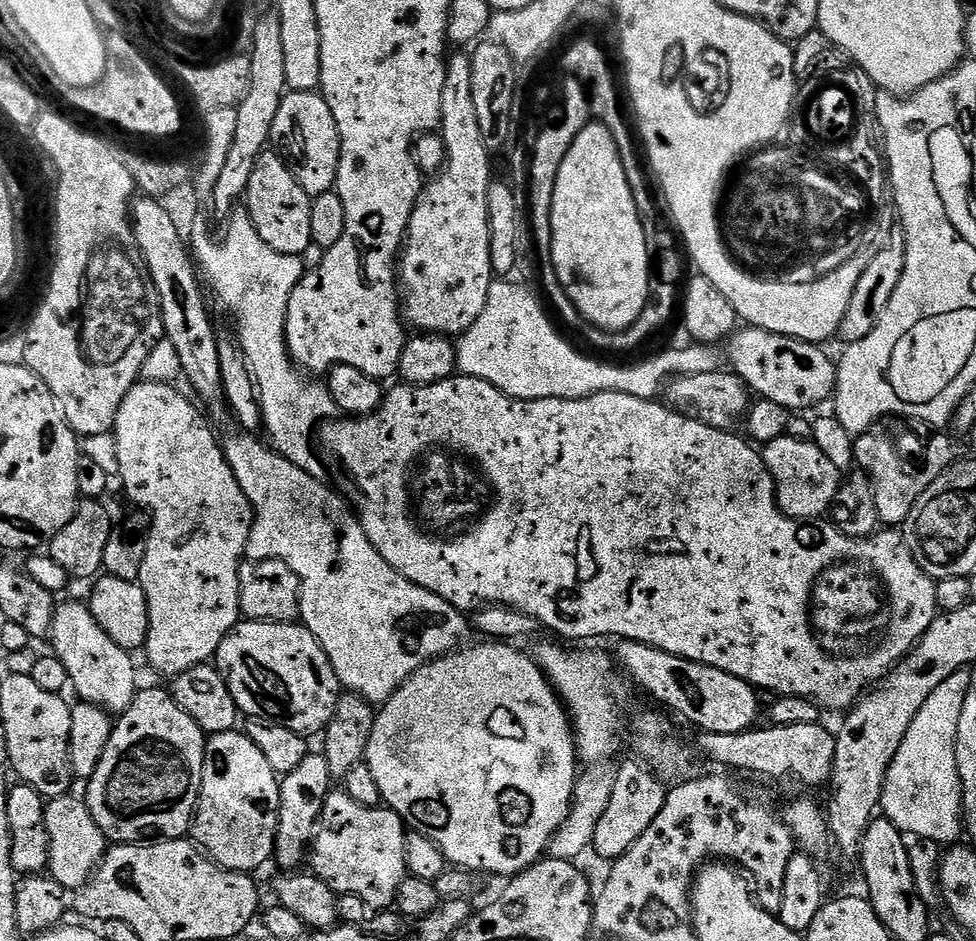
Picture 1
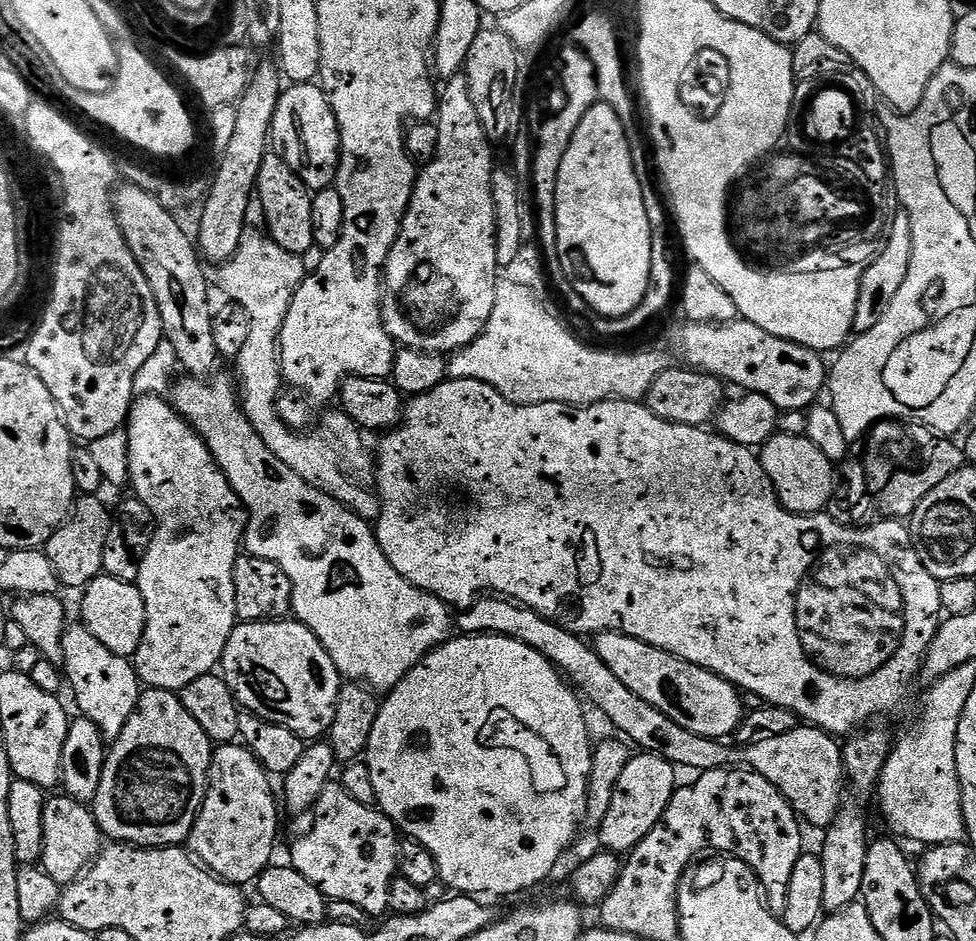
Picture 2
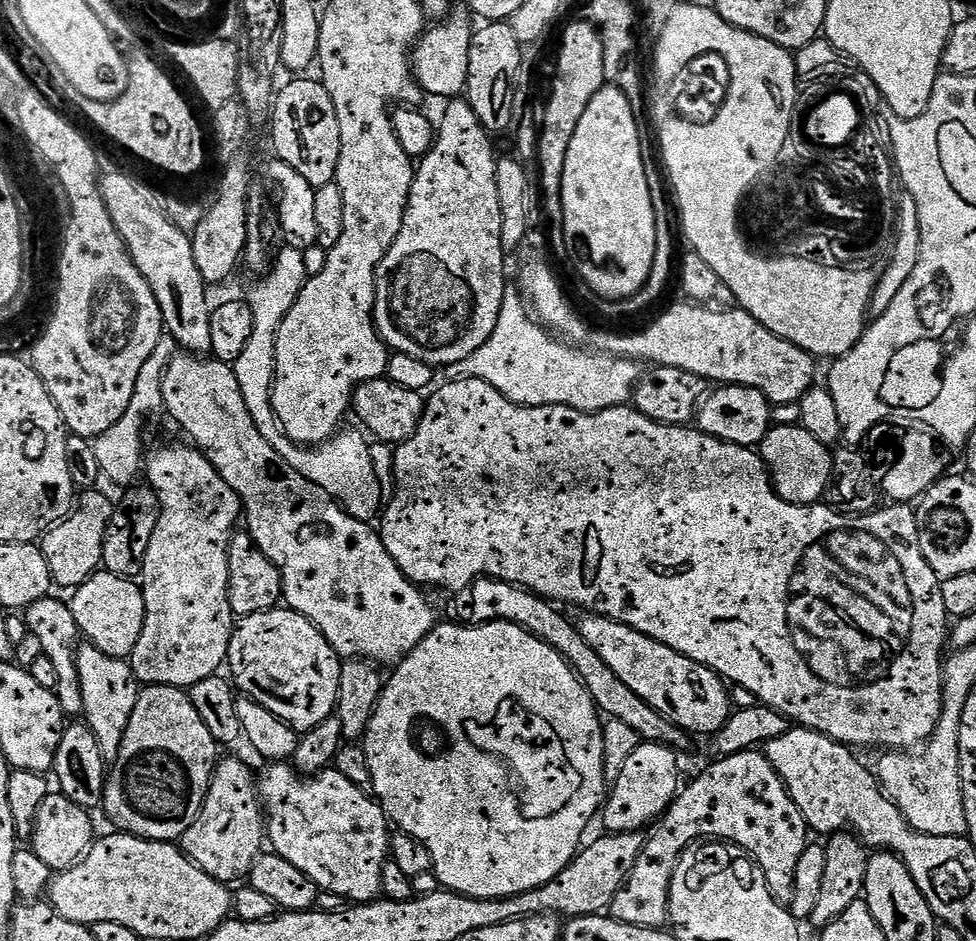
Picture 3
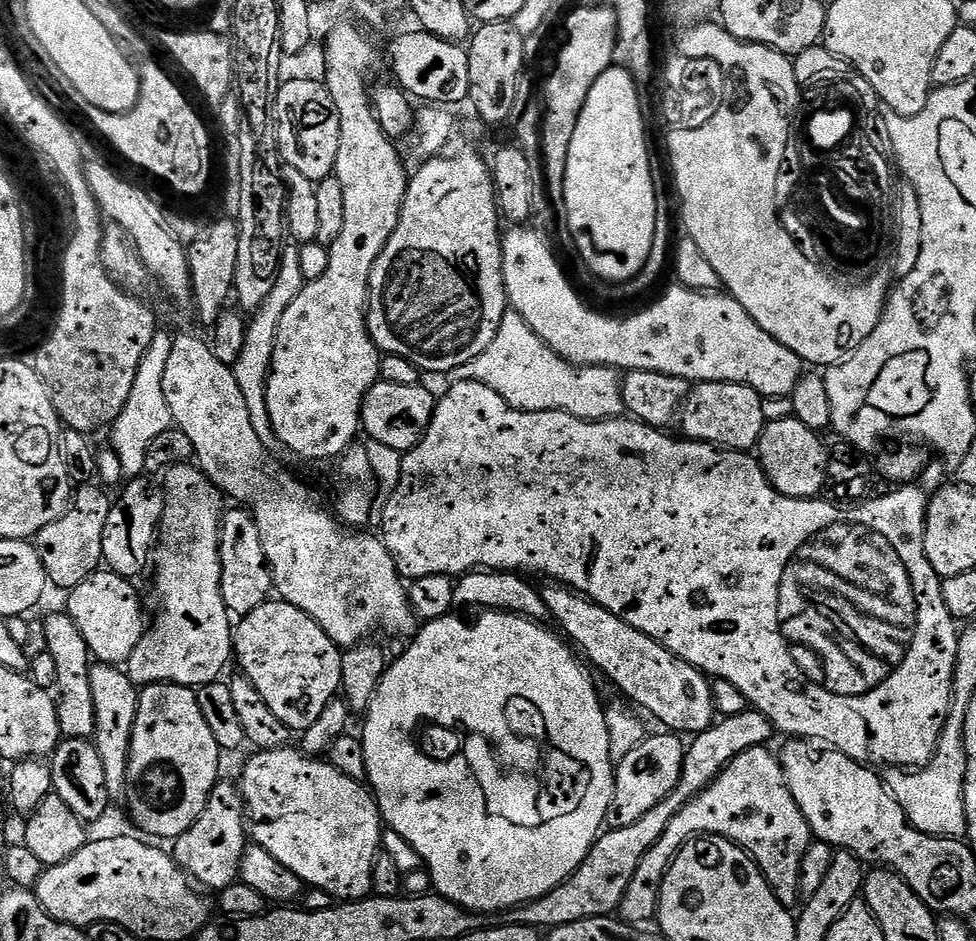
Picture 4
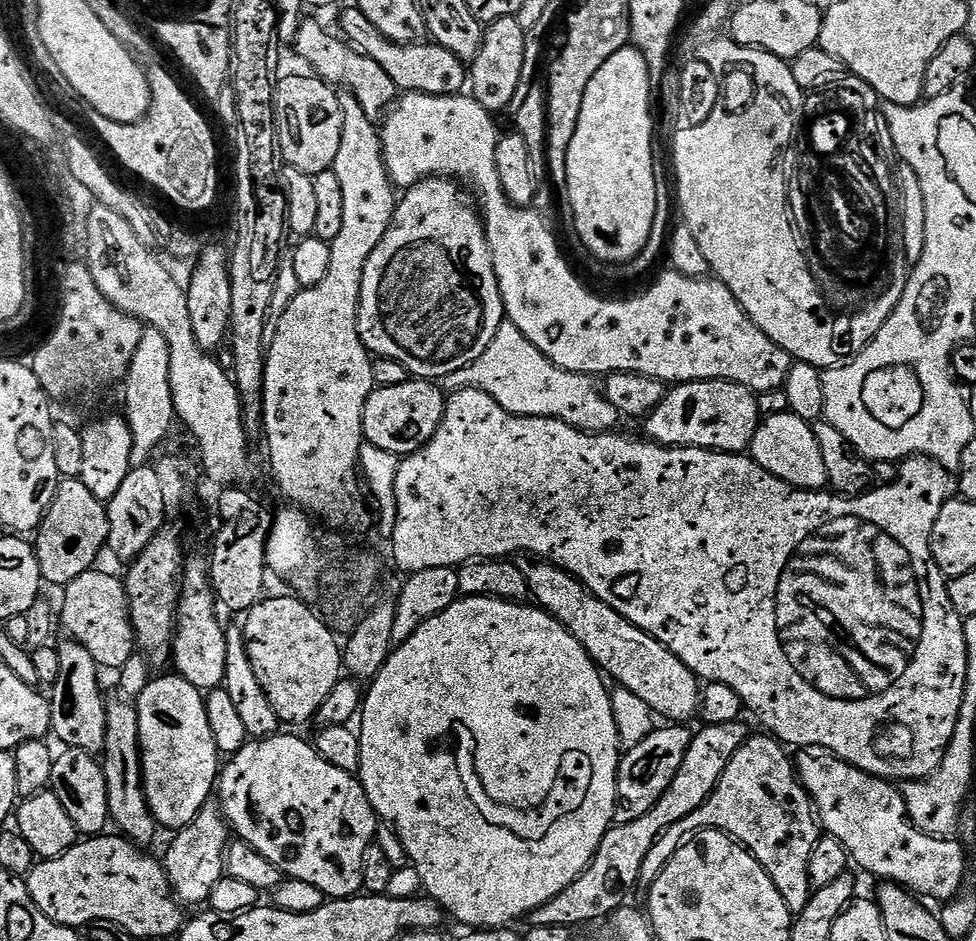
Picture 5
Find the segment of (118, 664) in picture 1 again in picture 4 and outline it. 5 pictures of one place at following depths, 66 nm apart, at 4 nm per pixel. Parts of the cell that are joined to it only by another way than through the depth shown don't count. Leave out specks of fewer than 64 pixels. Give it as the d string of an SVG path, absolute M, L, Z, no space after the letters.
M93 663L90 670L90 694L94 694L94 718L96 734L94 743L98 758L102 758L102 770L106 770L106 786L109 797L119 797L124 790L126 770L130 758L130 738L134 730L134 718L138 714L137 685L133 684L127 671L115 664Z

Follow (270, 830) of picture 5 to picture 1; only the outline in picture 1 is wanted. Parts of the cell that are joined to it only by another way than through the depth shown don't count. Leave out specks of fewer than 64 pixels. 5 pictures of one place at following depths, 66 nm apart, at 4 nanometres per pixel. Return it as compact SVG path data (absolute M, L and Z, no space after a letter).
M329 791L320 815L320 823L312 837L310 845L311 871L340 896L357 896L362 898L362 902L366 902L370 907L377 910L391 909L395 905L396 895L402 886L404 877L408 875L405 822L390 807L362 806L358 802L354 802L354 798L350 798L347 791L336 791Z

